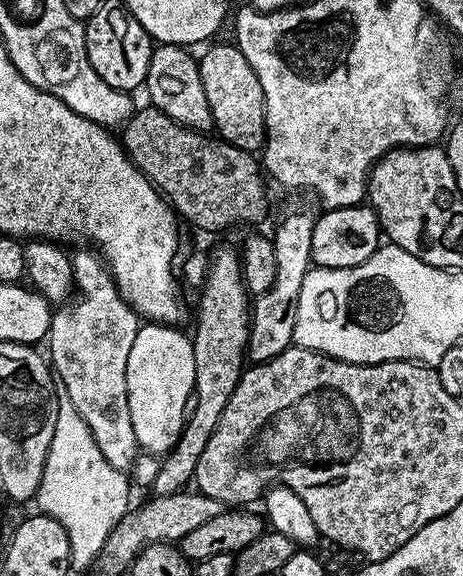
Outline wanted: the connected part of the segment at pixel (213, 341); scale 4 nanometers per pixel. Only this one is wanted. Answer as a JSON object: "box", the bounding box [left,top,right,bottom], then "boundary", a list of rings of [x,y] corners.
{"box":[151,248,251,497],"boundary":[[[236,248],[217,249],[208,258],[209,270],[205,273],[205,284],[200,286],[201,307],[197,313],[197,330],[191,333],[193,354],[195,355],[195,383],[193,384],[193,397],[191,412],[185,418],[185,427],[181,430],[175,447],[164,454],[159,473],[151,488],[153,497],[163,497],[172,493],[180,493],[185,485],[194,480],[199,467],[199,455],[203,455],[203,447],[207,447],[207,439],[211,439],[211,431],[219,423],[219,415],[223,415],[223,407],[231,399],[235,387],[239,383],[243,366],[247,361],[249,347],[249,327],[251,324],[251,297],[241,278],[241,259]]]}

